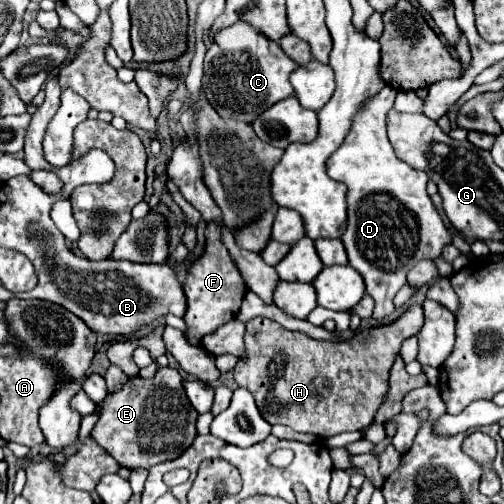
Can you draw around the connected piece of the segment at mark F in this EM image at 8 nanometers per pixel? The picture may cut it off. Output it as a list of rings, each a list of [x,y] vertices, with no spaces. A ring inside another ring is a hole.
[[[209,222],[205,228],[205,252],[193,260],[189,264],[185,282],[183,282],[183,292],[187,298],[187,312],[183,316],[185,324],[187,324],[187,332],[185,338],[189,340],[189,344],[195,344],[215,332],[219,326],[223,326],[225,322],[229,322],[231,318],[237,316],[243,296],[247,294],[247,286],[243,282],[243,276],[239,272],[239,268],[235,266],[229,250],[223,246],[221,240],[221,226],[219,222]]]

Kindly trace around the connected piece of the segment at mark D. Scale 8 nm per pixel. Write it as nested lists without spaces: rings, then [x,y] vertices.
[[[385,86],[361,110],[341,148],[327,160],[327,174],[349,188],[349,224],[341,238],[349,256],[349,264],[361,272],[367,292],[375,298],[373,320],[381,322],[393,314],[393,296],[407,282],[407,272],[425,258],[439,258],[441,248],[451,236],[425,192],[429,176],[401,162],[387,138],[385,116],[393,108],[397,90]]]

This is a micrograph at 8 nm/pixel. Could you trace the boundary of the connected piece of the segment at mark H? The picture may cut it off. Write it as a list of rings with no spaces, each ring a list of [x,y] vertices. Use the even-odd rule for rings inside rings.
[[[413,304],[399,320],[371,328],[347,342],[321,342],[291,332],[277,322],[257,316],[247,322],[247,360],[239,360],[233,378],[247,388],[269,424],[283,424],[295,432],[329,438],[341,432],[365,430],[389,392],[389,370],[403,340],[417,336],[423,326],[423,308]]]

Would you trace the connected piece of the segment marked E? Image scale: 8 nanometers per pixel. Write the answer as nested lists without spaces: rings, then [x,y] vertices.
[[[161,368],[155,378],[131,378],[119,392],[99,404],[99,420],[91,438],[111,454],[123,468],[151,468],[159,462],[179,458],[197,436],[197,410],[193,410],[181,376],[173,368]]]

